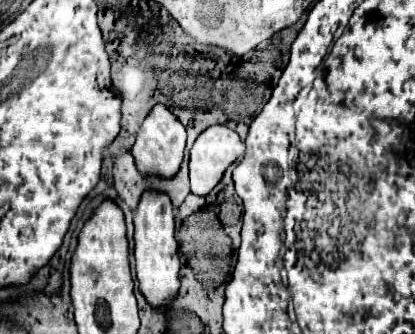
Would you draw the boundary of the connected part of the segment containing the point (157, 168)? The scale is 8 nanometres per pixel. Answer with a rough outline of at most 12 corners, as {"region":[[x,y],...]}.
{"region":[[158,104],[142,122],[132,154],[142,174],[174,176],[186,128]]}

